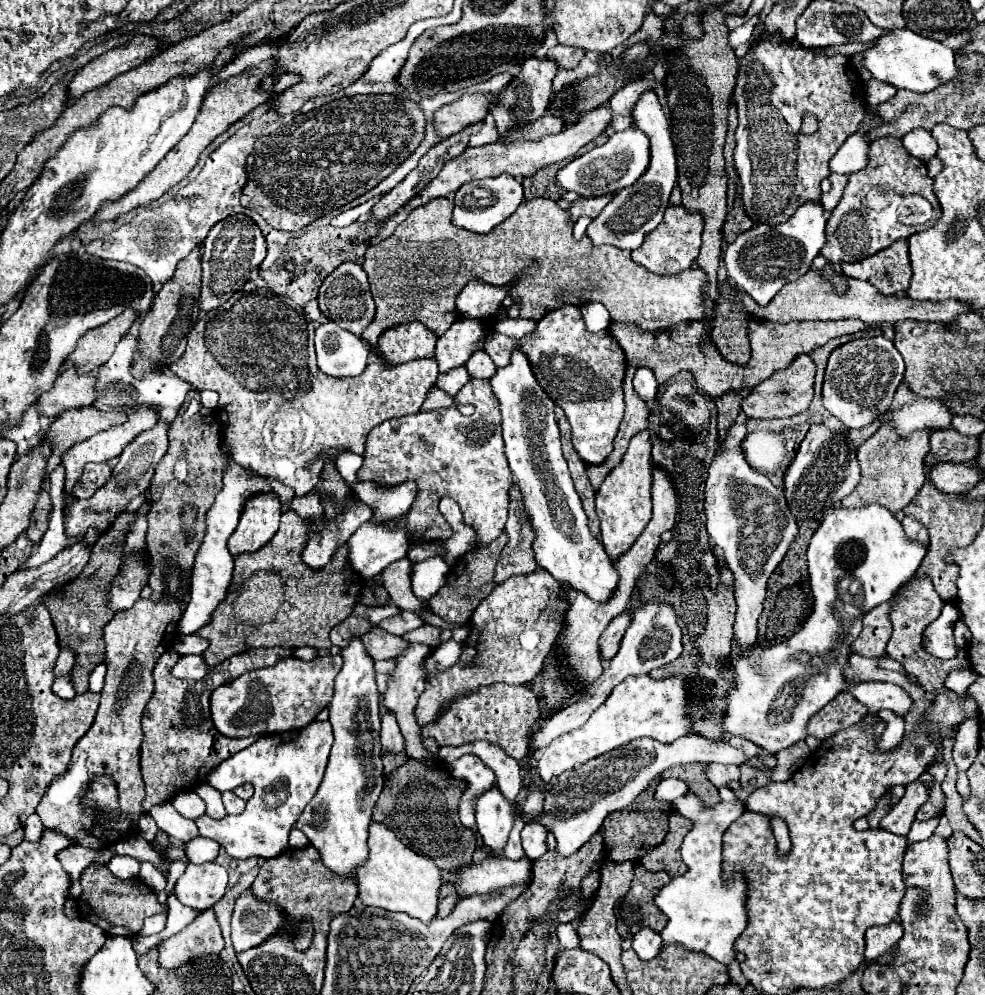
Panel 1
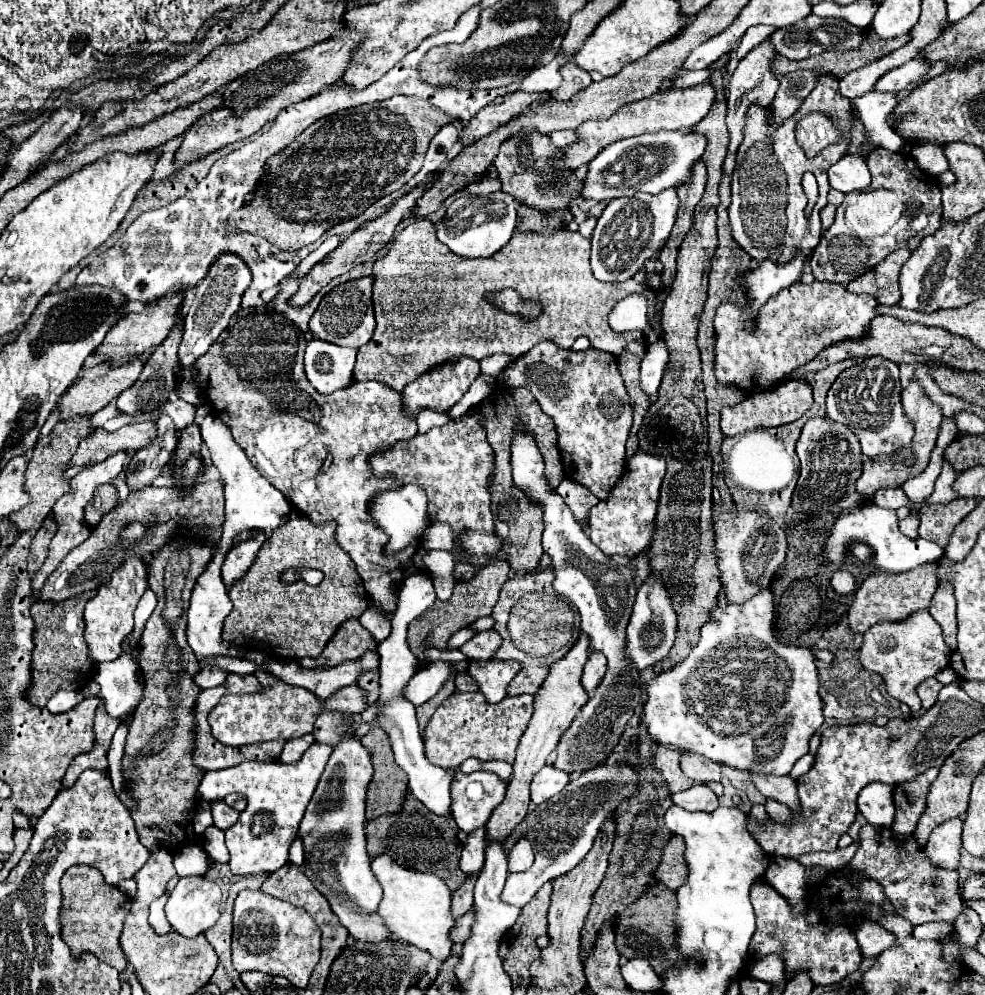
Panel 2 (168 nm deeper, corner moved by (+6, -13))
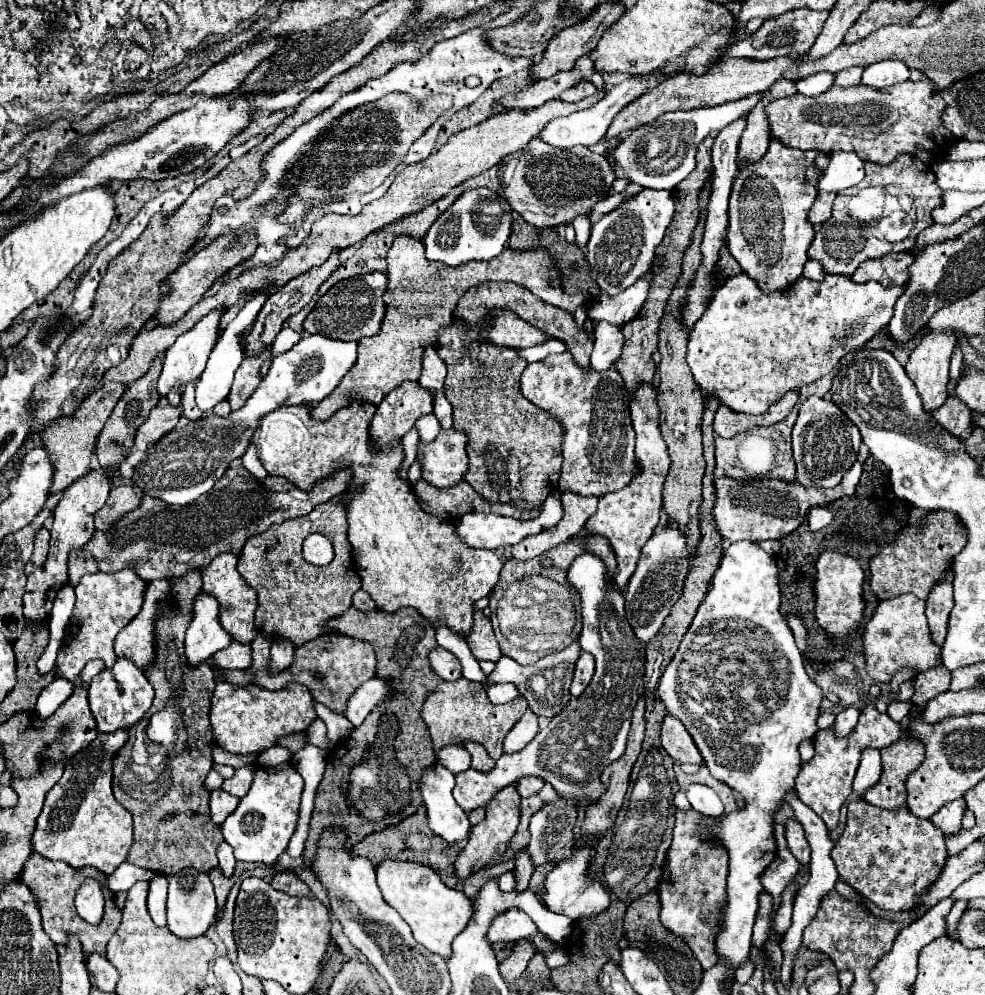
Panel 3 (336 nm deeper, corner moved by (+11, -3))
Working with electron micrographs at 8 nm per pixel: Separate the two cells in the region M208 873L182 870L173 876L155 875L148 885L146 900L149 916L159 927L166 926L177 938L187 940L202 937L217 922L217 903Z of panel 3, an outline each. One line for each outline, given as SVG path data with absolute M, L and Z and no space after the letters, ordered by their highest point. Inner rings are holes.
M182 870L178 874L168 876L168 898L166 904L167 929L177 938L187 940L202 937L207 929L217 922L217 903L212 881L208 873L196 870Z
M158 874L148 882L147 911L155 925L164 927L167 925L168 878Z

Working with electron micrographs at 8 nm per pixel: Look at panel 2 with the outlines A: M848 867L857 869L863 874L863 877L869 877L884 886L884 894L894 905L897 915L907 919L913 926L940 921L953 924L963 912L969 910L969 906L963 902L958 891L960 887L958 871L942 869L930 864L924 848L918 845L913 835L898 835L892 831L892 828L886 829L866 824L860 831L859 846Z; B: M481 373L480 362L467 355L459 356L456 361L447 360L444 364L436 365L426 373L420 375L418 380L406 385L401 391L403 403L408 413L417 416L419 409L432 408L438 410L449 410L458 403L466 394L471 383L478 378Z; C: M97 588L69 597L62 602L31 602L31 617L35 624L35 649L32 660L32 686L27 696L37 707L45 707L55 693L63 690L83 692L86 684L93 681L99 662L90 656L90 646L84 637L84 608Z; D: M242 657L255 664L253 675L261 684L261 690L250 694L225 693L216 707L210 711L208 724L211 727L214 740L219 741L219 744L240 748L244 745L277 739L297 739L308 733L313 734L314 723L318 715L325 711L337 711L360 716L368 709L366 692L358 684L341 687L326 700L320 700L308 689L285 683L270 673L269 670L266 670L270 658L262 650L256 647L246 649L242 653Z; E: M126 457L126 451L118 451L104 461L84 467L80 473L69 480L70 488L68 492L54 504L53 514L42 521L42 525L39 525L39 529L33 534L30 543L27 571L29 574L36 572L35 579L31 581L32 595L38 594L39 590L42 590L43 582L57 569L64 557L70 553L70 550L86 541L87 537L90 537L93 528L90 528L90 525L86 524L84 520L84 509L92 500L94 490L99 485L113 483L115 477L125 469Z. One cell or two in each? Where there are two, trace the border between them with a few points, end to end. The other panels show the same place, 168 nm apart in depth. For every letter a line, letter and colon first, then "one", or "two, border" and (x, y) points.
A: one
B: one
C: one
D: one
E: two, border (52, 515), (56, 524), (55, 533), (49, 542), (47, 557), (37, 569), (37, 572)

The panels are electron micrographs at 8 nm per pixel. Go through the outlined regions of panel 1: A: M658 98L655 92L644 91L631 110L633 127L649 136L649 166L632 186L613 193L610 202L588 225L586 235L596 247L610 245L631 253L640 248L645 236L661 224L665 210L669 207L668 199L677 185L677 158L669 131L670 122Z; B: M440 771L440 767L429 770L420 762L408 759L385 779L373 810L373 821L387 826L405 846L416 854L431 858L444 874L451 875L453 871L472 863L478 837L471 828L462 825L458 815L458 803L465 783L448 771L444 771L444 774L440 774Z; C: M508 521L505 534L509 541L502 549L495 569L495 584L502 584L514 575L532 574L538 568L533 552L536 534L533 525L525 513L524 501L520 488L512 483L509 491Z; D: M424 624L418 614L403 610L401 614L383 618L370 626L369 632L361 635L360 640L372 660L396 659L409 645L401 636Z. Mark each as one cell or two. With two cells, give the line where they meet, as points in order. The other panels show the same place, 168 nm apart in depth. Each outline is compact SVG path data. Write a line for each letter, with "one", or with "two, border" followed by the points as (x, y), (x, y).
A: one
B: one
C: one
D: two, border (374, 625), (381, 627), (389, 633), (400, 636)

